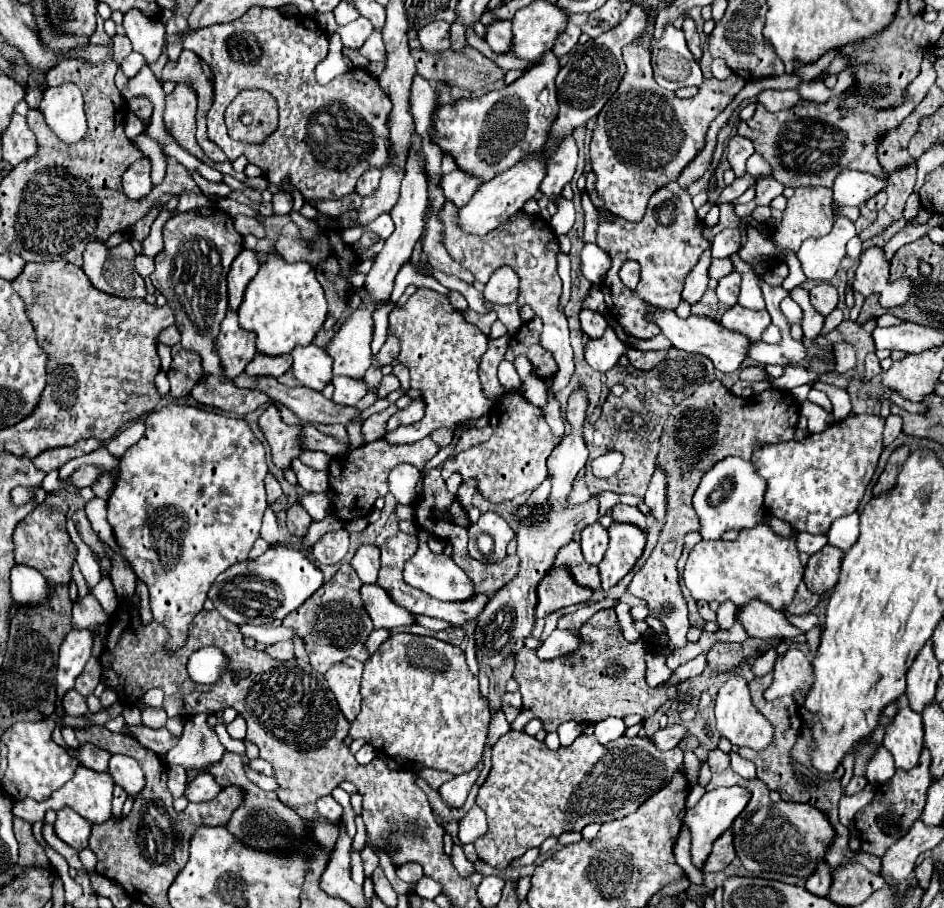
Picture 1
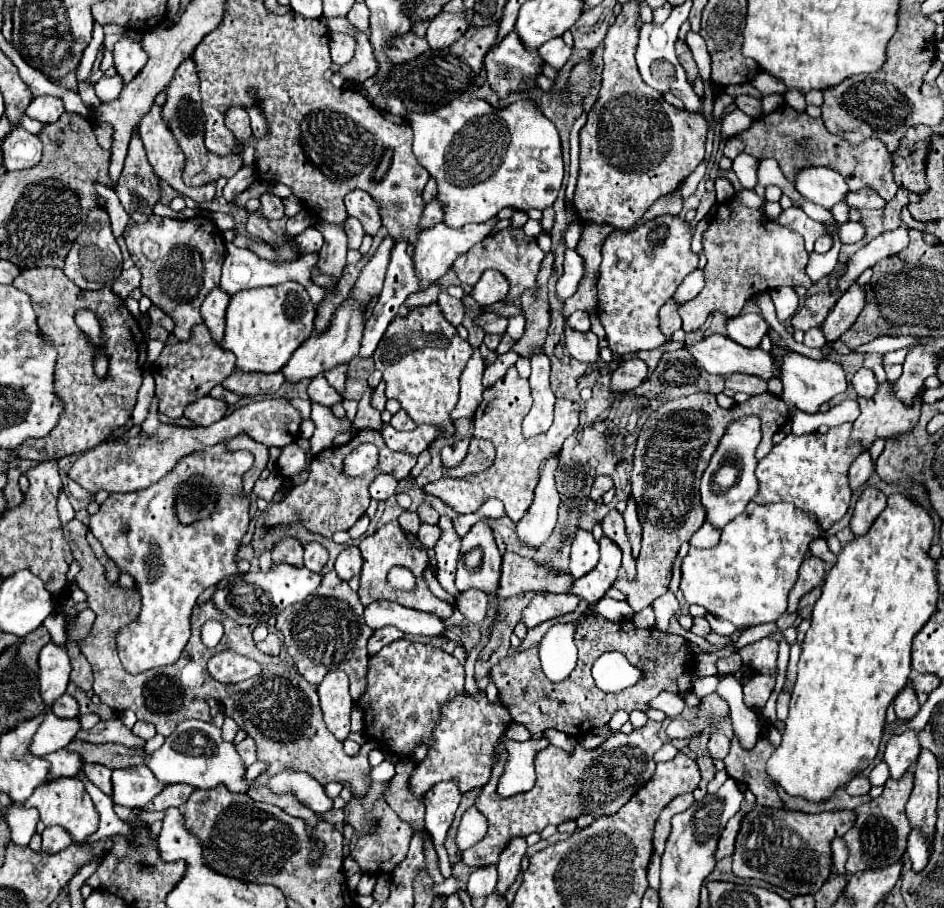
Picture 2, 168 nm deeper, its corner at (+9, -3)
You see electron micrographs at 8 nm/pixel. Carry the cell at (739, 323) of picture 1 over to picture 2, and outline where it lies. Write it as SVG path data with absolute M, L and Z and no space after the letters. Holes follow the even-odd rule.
M758 313L748 315L736 315L726 321L726 333L732 341L744 345L744 347L758 347L762 335L766 335L768 323Z

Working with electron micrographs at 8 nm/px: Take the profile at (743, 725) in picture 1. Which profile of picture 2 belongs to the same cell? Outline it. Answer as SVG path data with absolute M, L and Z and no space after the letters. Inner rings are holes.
M714 729L708 739L708 751L712 759L724 759L730 751L730 739L720 729Z

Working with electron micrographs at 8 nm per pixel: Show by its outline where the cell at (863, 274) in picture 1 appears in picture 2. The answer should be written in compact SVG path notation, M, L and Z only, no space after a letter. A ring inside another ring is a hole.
M856 281L844 291L844 295L838 299L838 303L834 305L834 309L828 313L822 331L830 341L836 341L846 329L852 327L852 323L856 321L856 317L860 315L860 311L864 309L866 303L866 289L864 285L858 285Z

